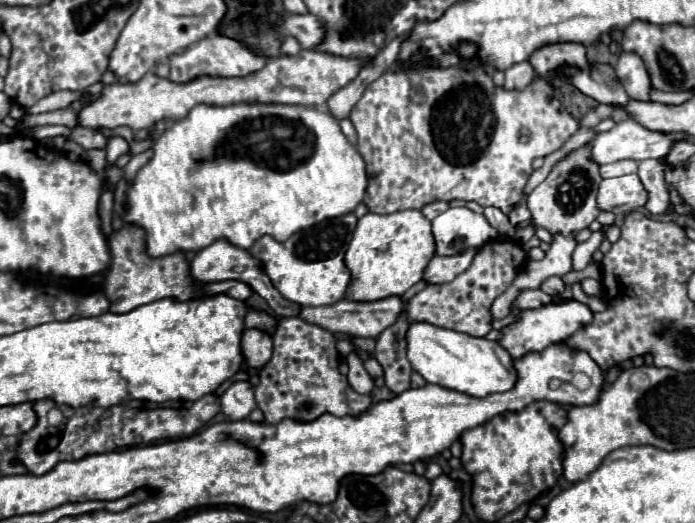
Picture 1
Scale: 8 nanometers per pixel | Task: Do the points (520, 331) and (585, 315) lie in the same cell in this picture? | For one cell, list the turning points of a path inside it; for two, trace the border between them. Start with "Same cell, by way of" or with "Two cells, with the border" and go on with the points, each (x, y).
Same cell, by way of (526, 331), (555, 319)

